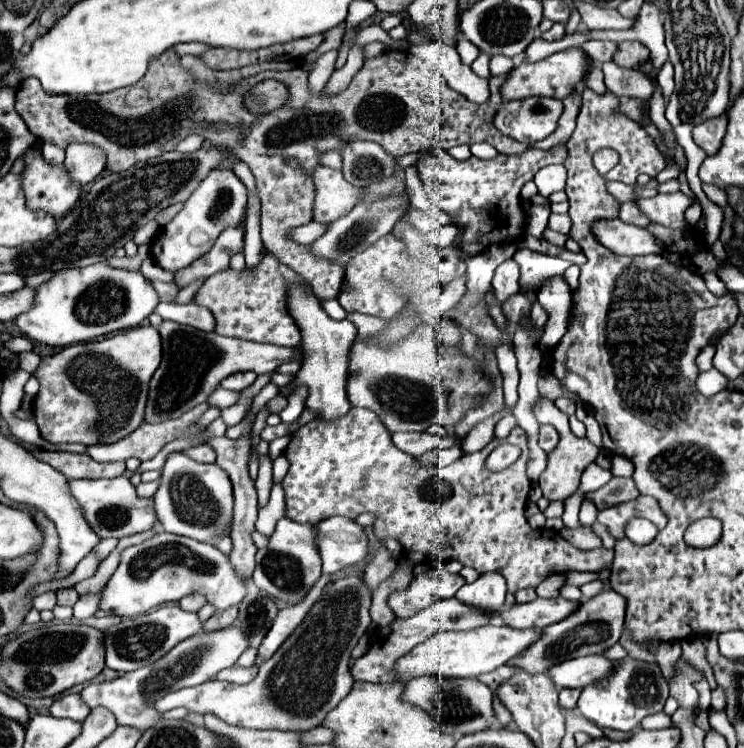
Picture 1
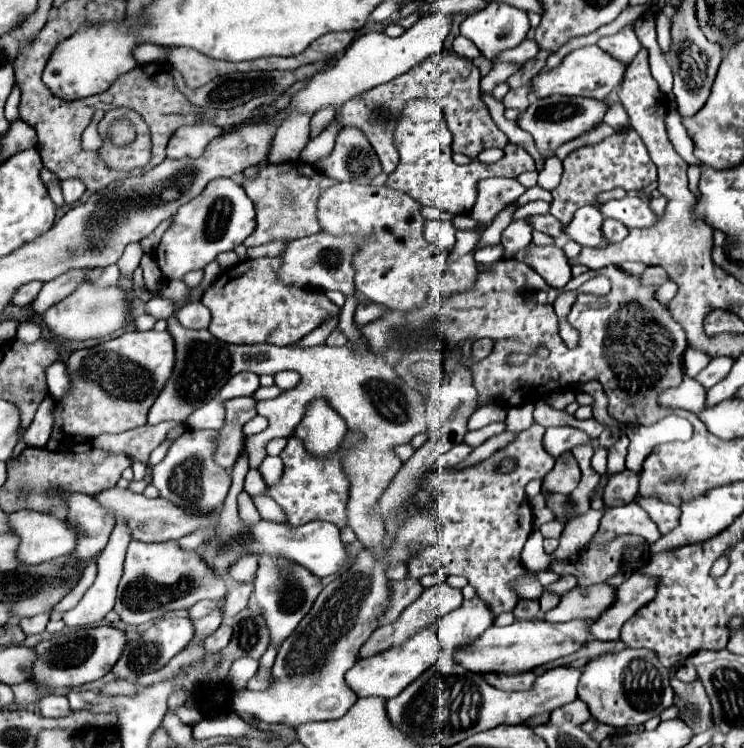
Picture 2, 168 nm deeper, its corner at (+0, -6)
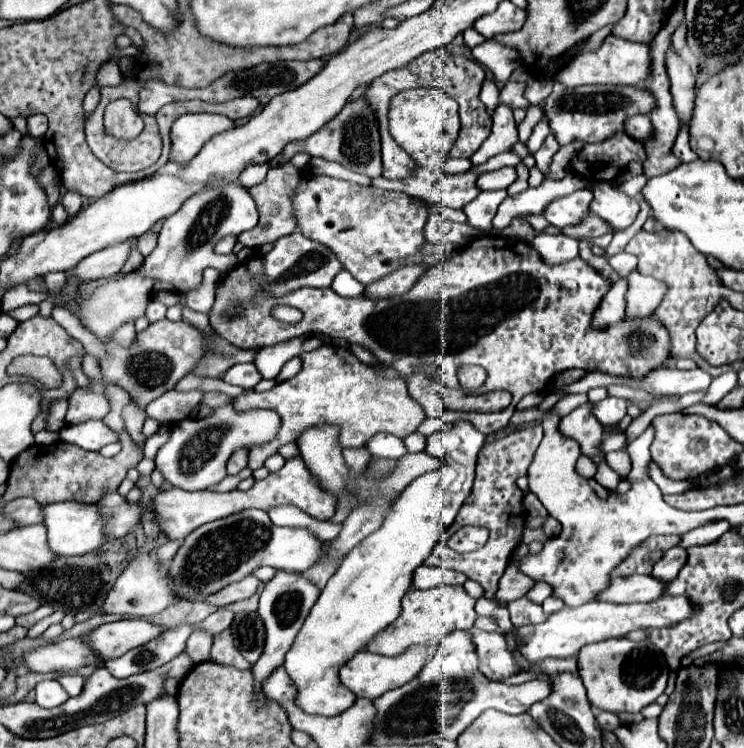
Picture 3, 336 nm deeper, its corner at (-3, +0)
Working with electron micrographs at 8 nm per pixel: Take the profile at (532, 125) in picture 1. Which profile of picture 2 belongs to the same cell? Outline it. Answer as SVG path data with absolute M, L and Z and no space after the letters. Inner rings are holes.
M553 95L545 99L533 101L517 119L517 125L533 135L533 141L539 151L555 151L559 145L583 135L597 123L601 123L603 115L607 111L605 101L595 101L595 99L585 99L585 97L563 97L563 95Z

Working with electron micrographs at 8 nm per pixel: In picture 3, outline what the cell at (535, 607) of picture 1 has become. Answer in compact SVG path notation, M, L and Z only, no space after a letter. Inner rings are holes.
M632 575L632 577L614 577L610 587L602 591L596 599L610 603L634 603L634 601L652 601L658 599L666 589L666 583L652 575Z

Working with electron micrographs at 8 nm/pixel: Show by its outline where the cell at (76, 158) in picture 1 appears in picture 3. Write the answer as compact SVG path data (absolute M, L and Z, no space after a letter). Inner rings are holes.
M66 191L64 197L62 197L62 205L64 205L66 213L72 217L72 215L76 215L76 211L80 211L82 197L78 193L74 193L74 191Z

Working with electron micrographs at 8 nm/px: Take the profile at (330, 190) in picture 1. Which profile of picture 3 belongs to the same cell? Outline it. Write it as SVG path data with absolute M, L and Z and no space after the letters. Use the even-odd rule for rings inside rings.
M286 163L282 167L270 169L266 179L260 185L250 189L250 195L256 201L256 207L260 213L260 221L254 229L238 235L238 241L244 247L260 247L264 243L274 243L278 237L284 237L296 229L296 219L294 219L294 211L292 211L292 193L296 189L296 185L302 181L302 177L304 177L304 169L296 169L292 163Z

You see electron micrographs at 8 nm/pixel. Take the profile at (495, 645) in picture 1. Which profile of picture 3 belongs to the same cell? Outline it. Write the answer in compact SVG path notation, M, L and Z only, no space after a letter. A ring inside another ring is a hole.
M664 595L650 603L628 603L628 605L616 605L606 601L590 601L580 607L564 607L558 613L552 613L544 623L540 625L528 625L522 629L516 629L518 639L522 639L520 653L528 663L546 659L546 657L570 657L580 651L580 647L588 643L606 641L612 637L624 637L630 631L636 629L660 629L660 627L674 627L676 623L690 619L696 613L696 607L692 607L690 599L684 599L682 595Z

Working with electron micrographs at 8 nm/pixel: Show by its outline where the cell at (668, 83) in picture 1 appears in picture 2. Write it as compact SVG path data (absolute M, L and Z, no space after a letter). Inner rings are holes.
M669 107L669 113L665 117L665 125L667 125L667 135L671 145L675 147L675 151L689 163L689 165L701 165L701 161L695 159L693 155L693 141L689 141L689 135L685 133L685 125L681 121L681 115L677 113L675 107Z

